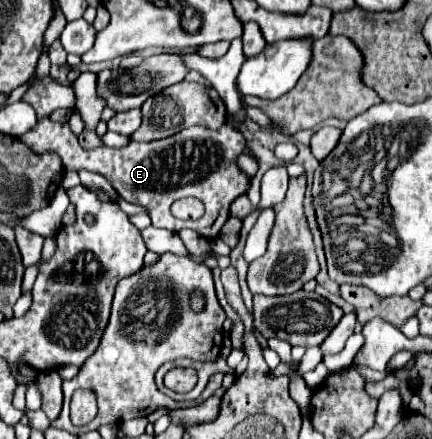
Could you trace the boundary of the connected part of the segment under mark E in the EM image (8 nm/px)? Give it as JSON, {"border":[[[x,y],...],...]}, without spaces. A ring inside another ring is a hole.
{"border":[[[49,117],[41,119],[31,131],[21,135],[19,139],[27,147],[31,147],[35,153],[55,151],[61,157],[63,167],[67,171],[87,169],[107,177],[121,199],[129,203],[145,205],[149,209],[149,217],[155,227],[163,227],[169,231],[179,231],[183,227],[189,227],[205,239],[215,239],[219,235],[223,223],[229,217],[229,205],[239,195],[243,195],[249,187],[245,173],[241,173],[235,165],[237,155],[243,153],[245,137],[241,133],[235,133],[229,127],[229,119],[217,131],[209,131],[203,127],[189,127],[179,131],[177,135],[171,135],[159,141],[149,141],[149,143],[131,141],[123,149],[97,147],[97,149],[85,151],[79,145],[77,135],[69,131],[67,123],[65,125],[55,123]],[[179,197],[197,197],[203,201],[205,213],[201,219],[197,219],[197,223],[183,221],[171,215],[169,207]]]}

